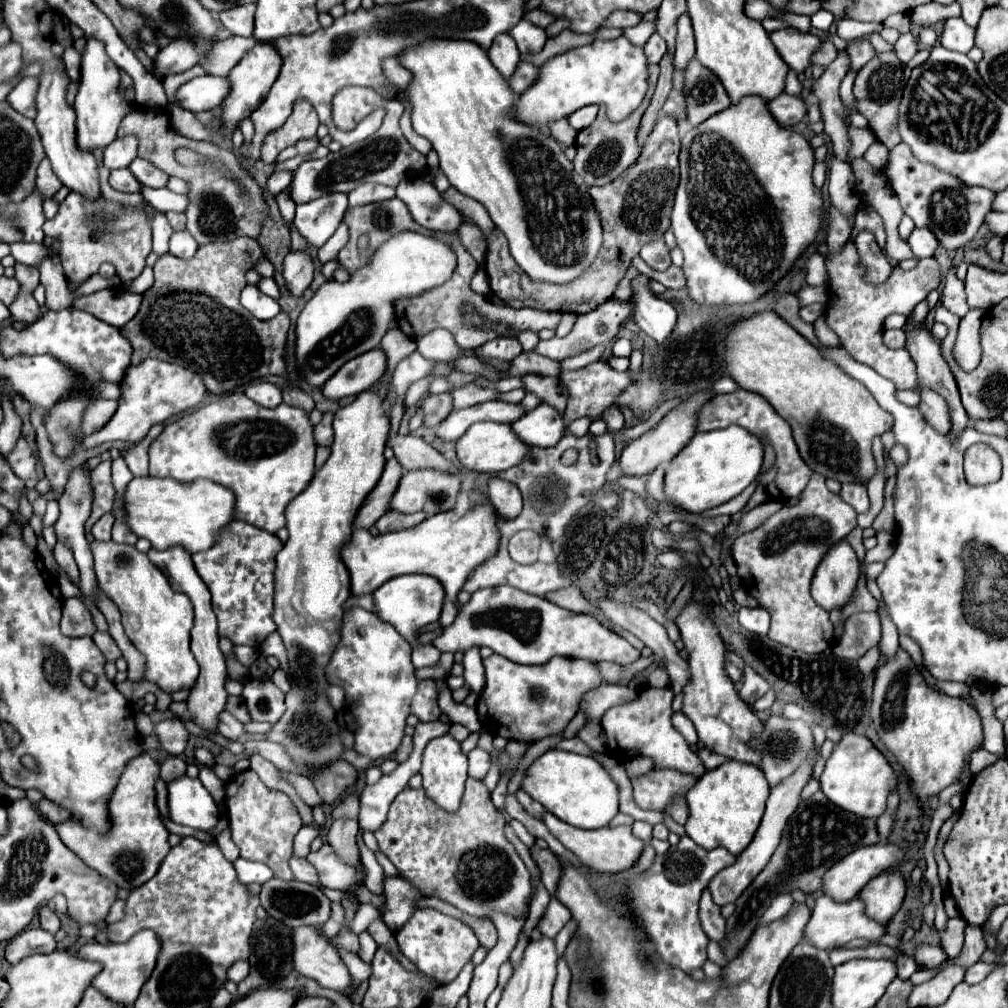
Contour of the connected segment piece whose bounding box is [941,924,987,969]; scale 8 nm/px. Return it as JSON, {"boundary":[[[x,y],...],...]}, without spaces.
{"boundary":[[[968,924],[965,928],[965,940],[960,955],[955,959],[948,958],[941,966],[946,968],[957,964],[967,969],[979,961],[986,948],[987,945],[985,944],[981,927]]]}

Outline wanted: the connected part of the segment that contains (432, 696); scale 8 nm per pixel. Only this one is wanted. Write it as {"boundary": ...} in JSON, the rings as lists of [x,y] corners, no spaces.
{"boundary":[[[421,680],[411,704],[411,714],[415,714],[421,722],[431,722],[439,718],[441,710],[437,706],[437,686],[433,680]]]}

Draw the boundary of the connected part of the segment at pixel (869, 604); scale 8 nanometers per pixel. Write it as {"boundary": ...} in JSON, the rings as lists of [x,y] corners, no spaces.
{"boundary":[[[861,574],[861,578],[859,578],[859,588],[857,588],[857,594],[855,594],[855,602],[843,610],[843,620],[849,618],[849,616],[855,614],[855,612],[875,610],[875,608],[877,608],[877,600],[869,594],[869,590],[867,590],[867,586],[865,586],[865,576]]]}

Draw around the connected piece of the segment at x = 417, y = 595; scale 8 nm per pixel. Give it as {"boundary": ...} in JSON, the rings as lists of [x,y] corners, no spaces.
{"boundary":[[[413,574],[413,576],[397,576],[395,580],[385,582],[381,588],[373,592],[375,600],[375,614],[379,620],[385,620],[391,624],[413,648],[413,666],[423,668],[423,666],[435,666],[439,662],[441,652],[429,642],[421,644],[419,642],[419,630],[427,624],[433,624],[439,620],[441,606],[443,606],[443,588],[439,580],[425,576],[425,574]]]}

